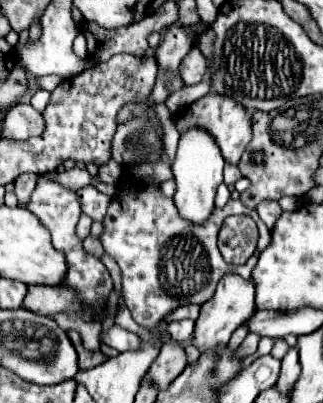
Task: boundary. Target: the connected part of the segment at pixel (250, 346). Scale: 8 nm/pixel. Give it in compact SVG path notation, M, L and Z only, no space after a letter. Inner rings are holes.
M248 333L244 341L235 352L235 357L244 358L256 352L261 337L255 333Z

